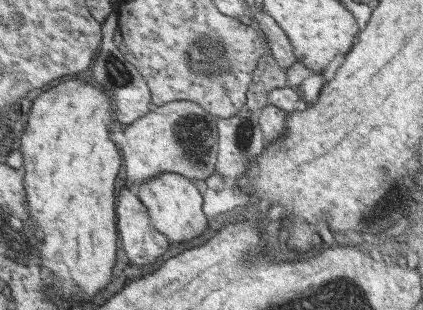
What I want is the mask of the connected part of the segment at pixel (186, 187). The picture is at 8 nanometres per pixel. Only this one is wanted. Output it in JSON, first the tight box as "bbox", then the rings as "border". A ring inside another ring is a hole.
{"bbox":[137,173,207,242],"border":[[[161,173],[153,180],[137,184],[137,198],[147,209],[152,225],[166,236],[168,242],[181,242],[199,236],[207,220],[203,216],[203,196],[199,196],[197,187],[191,181],[176,173]],[[181,234],[181,238],[177,238]]]}

